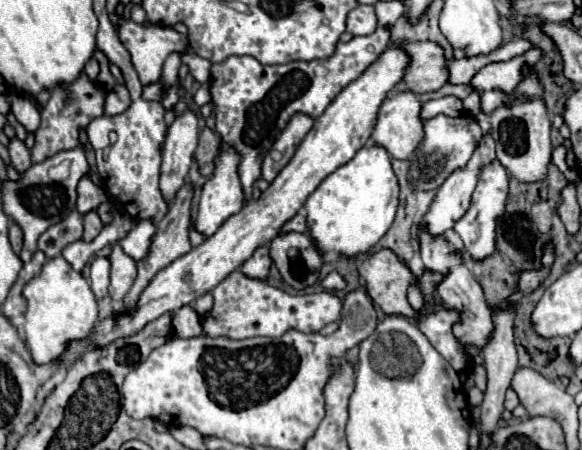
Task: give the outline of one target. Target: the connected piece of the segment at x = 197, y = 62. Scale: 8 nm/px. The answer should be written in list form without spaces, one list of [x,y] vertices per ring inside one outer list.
[[[190,51],[180,53],[180,59],[182,59],[184,65],[188,65],[190,75],[192,75],[196,81],[208,81],[208,69],[210,69],[210,65],[212,65],[210,61],[206,61],[206,59],[202,59],[200,55],[190,53]]]

